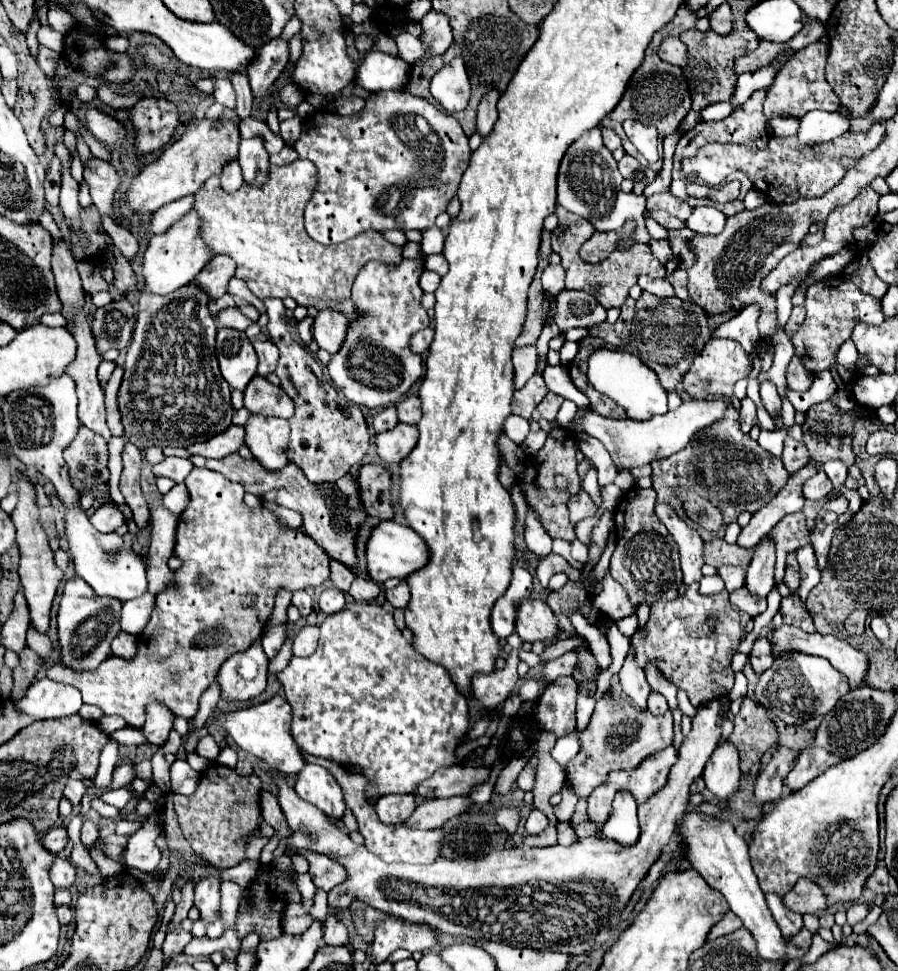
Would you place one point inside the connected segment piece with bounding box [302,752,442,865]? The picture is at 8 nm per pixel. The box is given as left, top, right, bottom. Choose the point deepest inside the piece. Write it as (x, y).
(391, 843)

